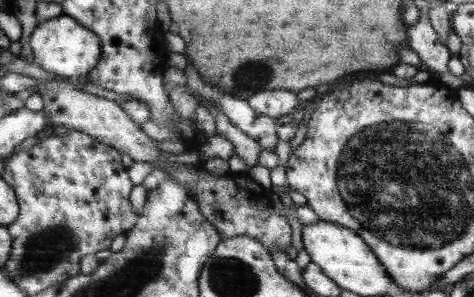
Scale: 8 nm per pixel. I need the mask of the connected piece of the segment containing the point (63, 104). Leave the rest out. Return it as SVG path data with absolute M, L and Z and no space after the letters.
M47 81L40 83L38 91L46 104L44 111L49 119L45 133L55 133L57 127L81 131L90 137L111 145L120 153L125 152L134 162L157 162L160 153L157 150L159 141L149 138L138 123L135 123L129 114L116 102L97 95L86 93L70 82Z

